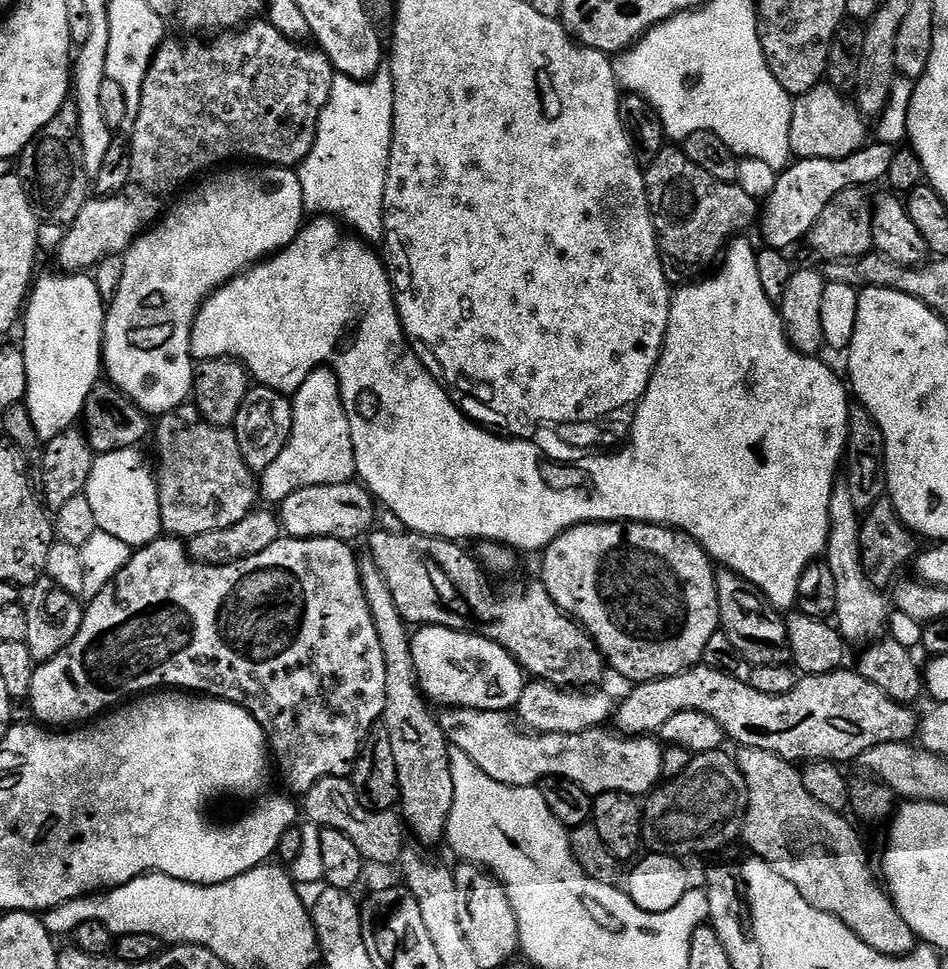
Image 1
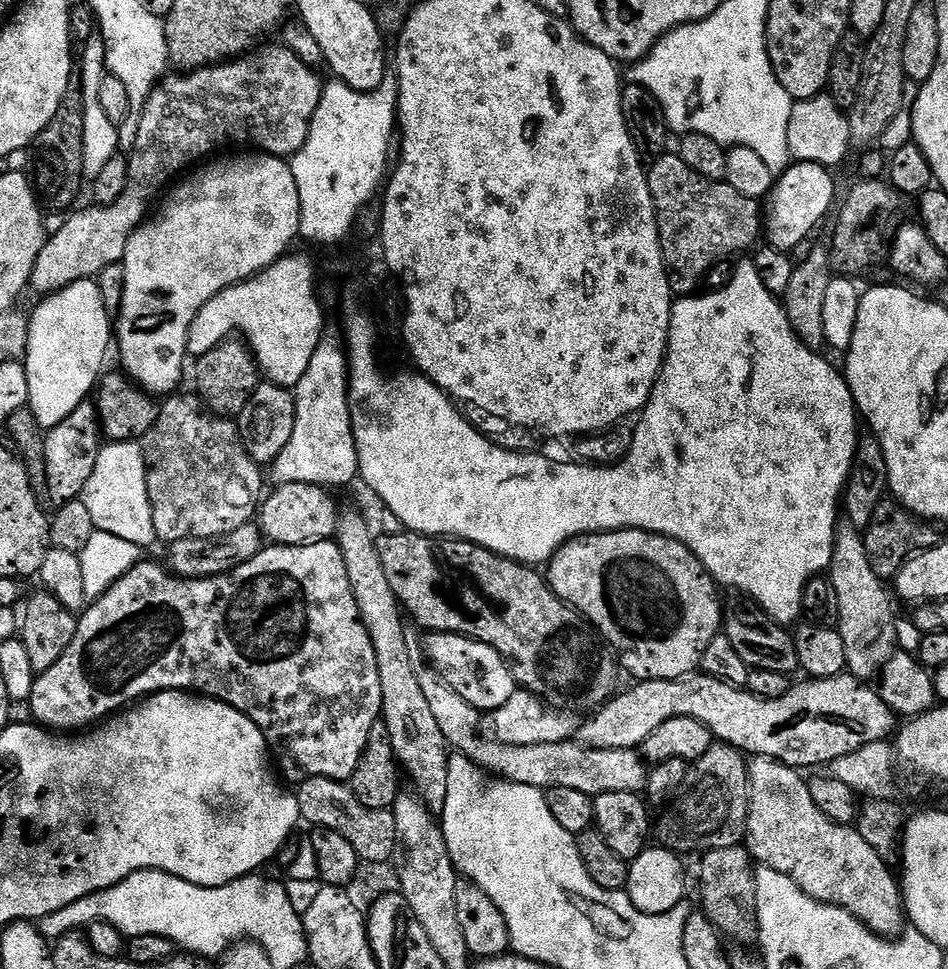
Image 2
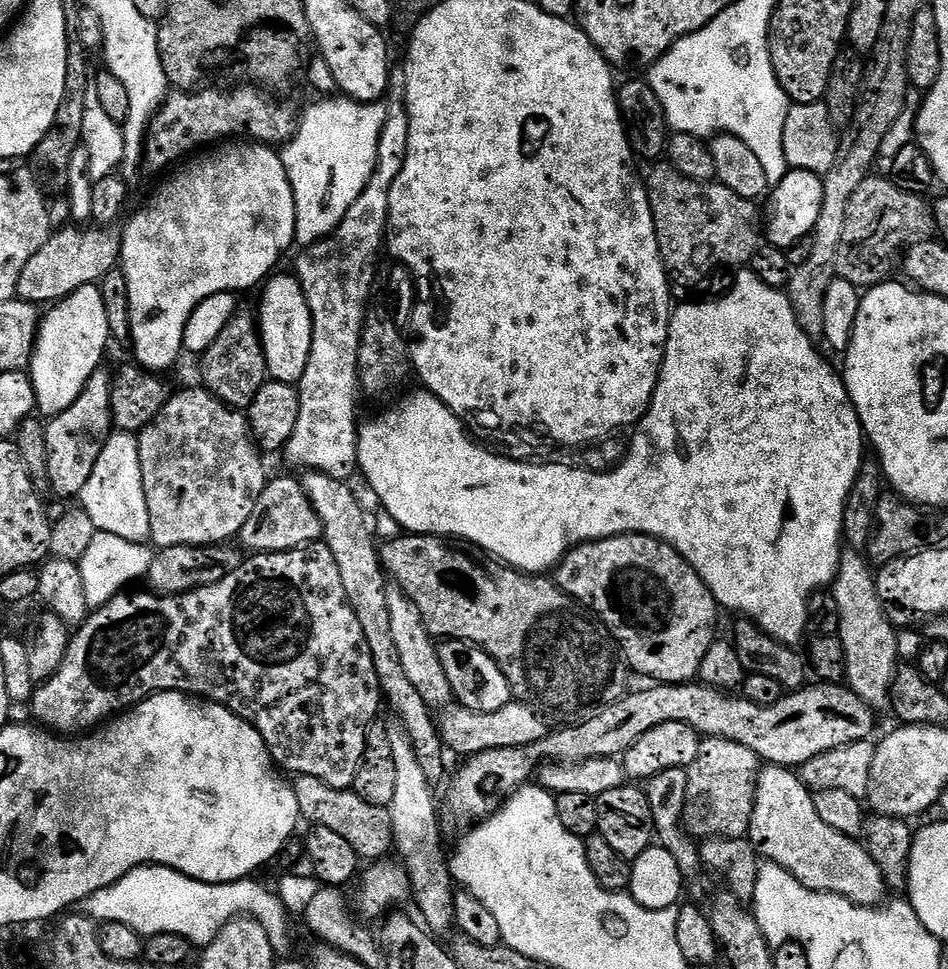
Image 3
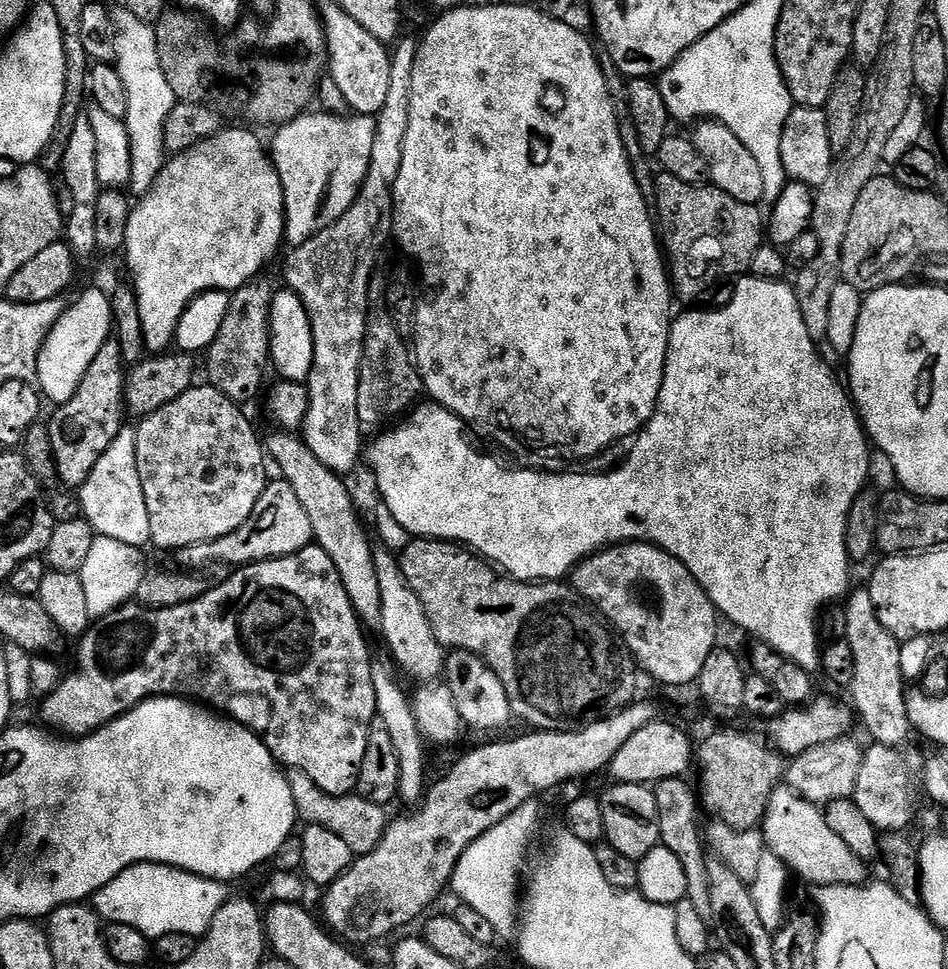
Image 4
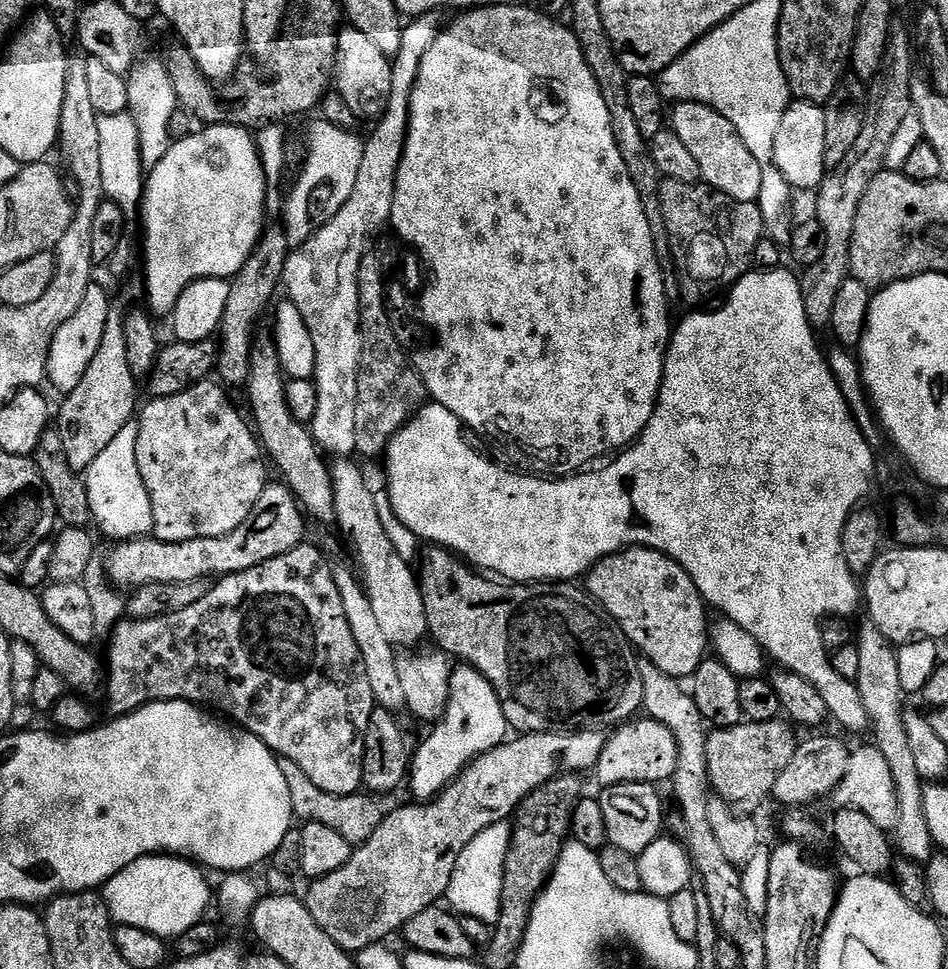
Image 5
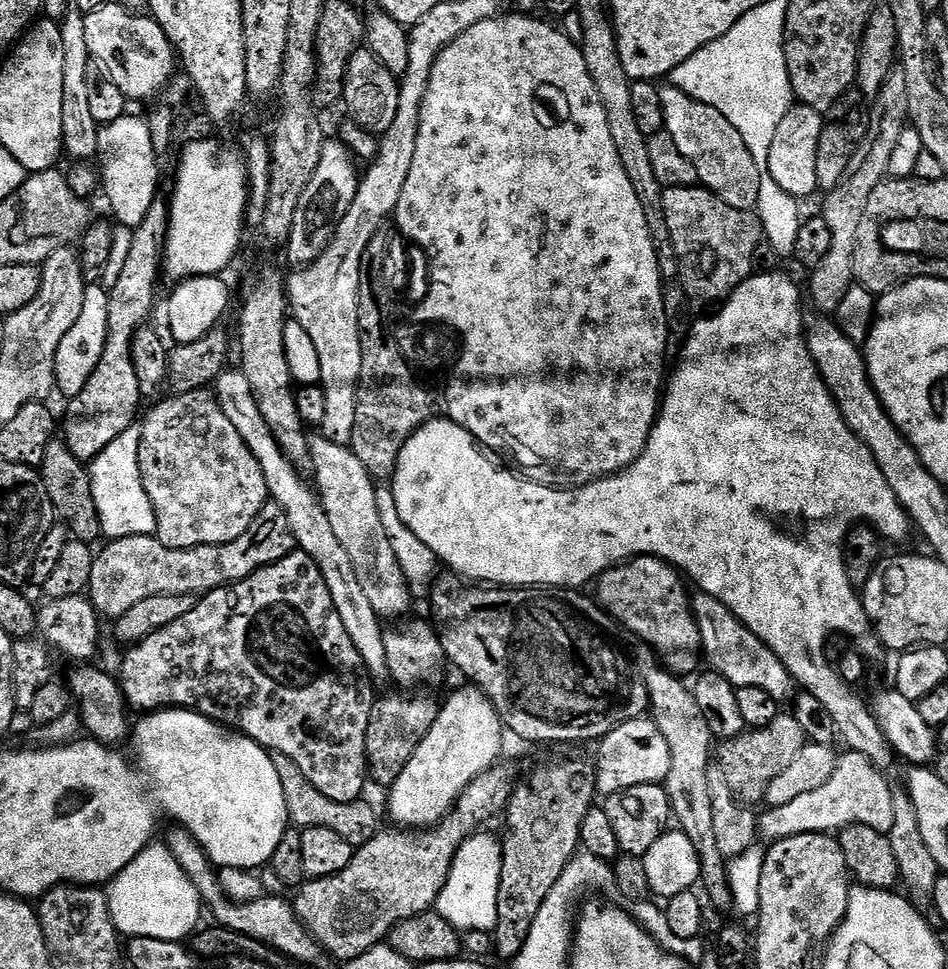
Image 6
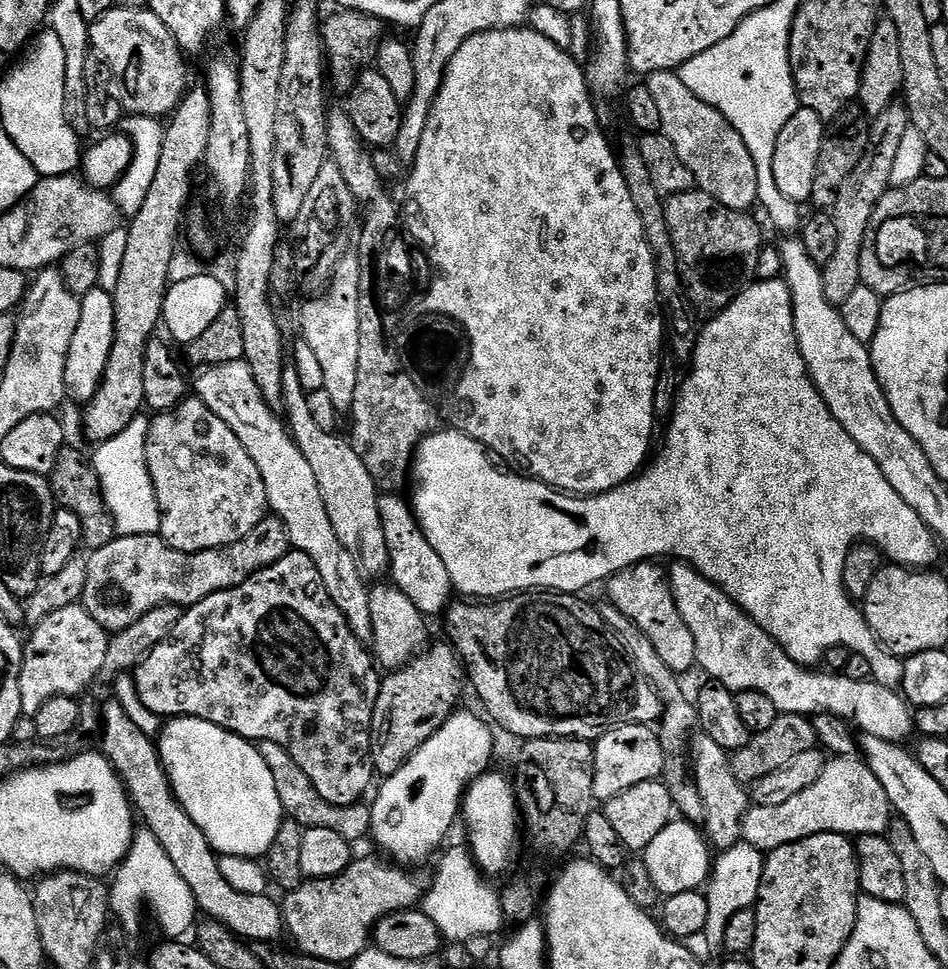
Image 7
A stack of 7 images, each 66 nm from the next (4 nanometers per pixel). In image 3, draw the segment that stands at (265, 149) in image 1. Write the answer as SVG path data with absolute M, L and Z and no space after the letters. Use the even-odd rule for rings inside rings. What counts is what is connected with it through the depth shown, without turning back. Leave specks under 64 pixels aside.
M236 86L233 87L236 88L233 92L219 92L216 88L208 87L169 91L164 103L152 117L150 131L144 141L143 167L147 171L149 168L152 172L160 172L171 164L179 165L183 156L196 151L199 153L209 146L216 146L233 138L269 146L283 146L296 133L298 112L292 108L280 108L279 102L271 100L268 97L271 95L265 89L259 86ZM64 226L53 231L46 246L26 262L22 278L18 278L16 296L28 304L51 306L82 286L99 285L104 275L113 271L122 260L121 237L111 236L108 232L111 231L100 226Z

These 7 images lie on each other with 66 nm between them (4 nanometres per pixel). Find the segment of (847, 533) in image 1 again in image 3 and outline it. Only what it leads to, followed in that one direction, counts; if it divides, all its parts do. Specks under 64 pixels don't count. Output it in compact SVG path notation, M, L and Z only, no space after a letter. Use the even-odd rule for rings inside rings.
M860 550L840 553L836 579L830 585L834 602L838 602L839 638L846 650L847 687L874 710L887 709L892 699L892 684L898 671L898 630L888 621L882 602L878 598L874 568Z

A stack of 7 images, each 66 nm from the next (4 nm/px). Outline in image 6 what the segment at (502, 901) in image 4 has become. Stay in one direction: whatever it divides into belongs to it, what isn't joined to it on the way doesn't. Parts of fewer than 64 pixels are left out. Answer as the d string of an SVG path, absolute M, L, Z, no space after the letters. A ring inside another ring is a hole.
M481 830L462 842L446 878L446 886L442 886L434 905L434 911L461 933L491 933L498 922L498 886L502 874L503 850L501 841L486 833Z

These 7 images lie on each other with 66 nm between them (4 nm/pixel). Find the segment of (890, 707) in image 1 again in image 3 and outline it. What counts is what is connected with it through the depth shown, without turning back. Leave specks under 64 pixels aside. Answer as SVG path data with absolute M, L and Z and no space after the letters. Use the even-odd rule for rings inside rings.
M699 682L657 683L648 687L652 688L629 691L627 696L606 706L586 722L561 727L561 732L549 731L546 738L530 746L486 750L467 757L448 788L449 814L464 825L486 820L506 803L509 796L529 783L545 762L570 765L584 760L623 757L624 752L646 734L646 730L654 730L654 726L662 726L662 722L686 722L694 726L701 737L721 736L730 742L738 742L754 750L761 761L793 770L818 754L869 739L876 728L877 713L874 709L858 698L851 688L840 684L812 682L789 691L774 706L754 706L754 702L739 695L709 688Z

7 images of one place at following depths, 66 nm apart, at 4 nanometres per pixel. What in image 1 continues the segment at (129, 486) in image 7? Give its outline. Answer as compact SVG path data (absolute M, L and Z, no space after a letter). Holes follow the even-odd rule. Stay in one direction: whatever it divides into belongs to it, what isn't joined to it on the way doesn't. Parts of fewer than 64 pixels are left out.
M127 448L126 450L99 453L92 462L86 495L94 510L94 522L97 529L105 531L106 534L112 534L114 538L124 542L131 550L144 548L150 542L160 539L162 529L160 527L160 499L158 498L156 477L149 461L148 464L144 461L140 450Z

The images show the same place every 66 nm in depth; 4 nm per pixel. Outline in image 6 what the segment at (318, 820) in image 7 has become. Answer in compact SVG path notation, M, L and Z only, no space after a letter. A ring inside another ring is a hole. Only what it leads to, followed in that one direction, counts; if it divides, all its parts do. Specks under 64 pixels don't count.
M273 752L271 757L274 770L278 770L278 782L282 782L282 794L286 798L288 819L297 829L334 830L334 834L346 838L346 842L350 842L353 849L361 848L366 842L373 840L377 832L381 831L380 816L367 804L367 799L361 798L354 802L334 802L334 798L326 798L322 790L314 790L306 774L302 774L302 770L298 770L298 766L294 766L294 762L286 758L286 754Z

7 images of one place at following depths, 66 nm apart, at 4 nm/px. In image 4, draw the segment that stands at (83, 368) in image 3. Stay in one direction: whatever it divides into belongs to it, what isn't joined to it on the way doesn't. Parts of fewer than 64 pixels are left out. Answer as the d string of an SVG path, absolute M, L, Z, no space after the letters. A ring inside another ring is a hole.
M89 286L73 304L69 303L58 322L50 330L42 350L38 354L35 379L43 399L59 406L74 398L74 390L78 390L78 382L82 382L90 362L98 355L98 350L113 335L112 301L109 293L100 288Z

